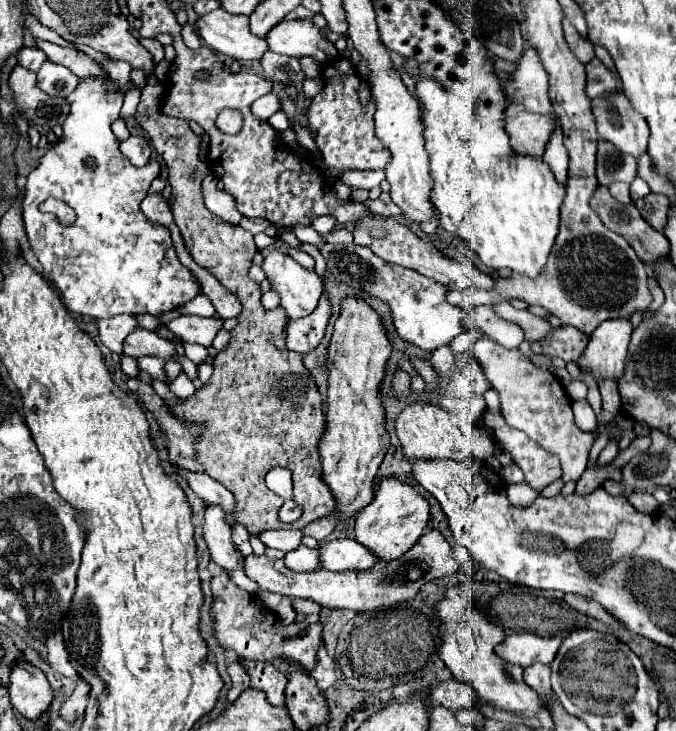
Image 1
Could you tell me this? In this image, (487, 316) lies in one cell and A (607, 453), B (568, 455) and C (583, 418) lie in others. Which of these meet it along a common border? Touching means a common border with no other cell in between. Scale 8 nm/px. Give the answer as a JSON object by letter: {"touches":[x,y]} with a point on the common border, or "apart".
{"A":"apart","B":{"touches":[499,343]},"C":"apart"}

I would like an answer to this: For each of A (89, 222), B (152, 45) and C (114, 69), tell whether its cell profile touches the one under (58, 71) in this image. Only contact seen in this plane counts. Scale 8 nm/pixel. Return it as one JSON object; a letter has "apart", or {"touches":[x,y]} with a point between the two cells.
{"A":{"touches":[73,89]},"B":"apart","C":"apart"}

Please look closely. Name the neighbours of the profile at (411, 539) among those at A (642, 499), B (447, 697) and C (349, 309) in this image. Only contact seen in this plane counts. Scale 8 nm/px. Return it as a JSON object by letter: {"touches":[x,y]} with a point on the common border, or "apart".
{"A":"apart","B":"apart","C":{"touches":[366,505]}}

